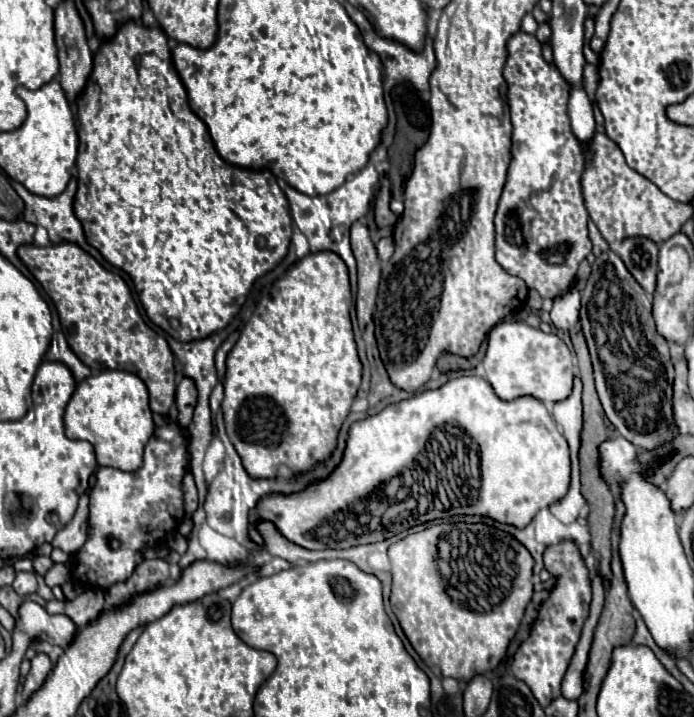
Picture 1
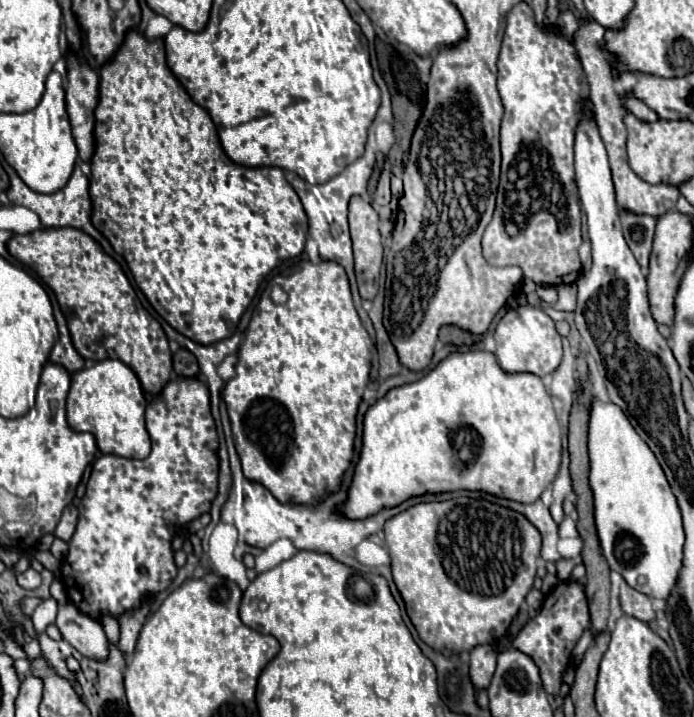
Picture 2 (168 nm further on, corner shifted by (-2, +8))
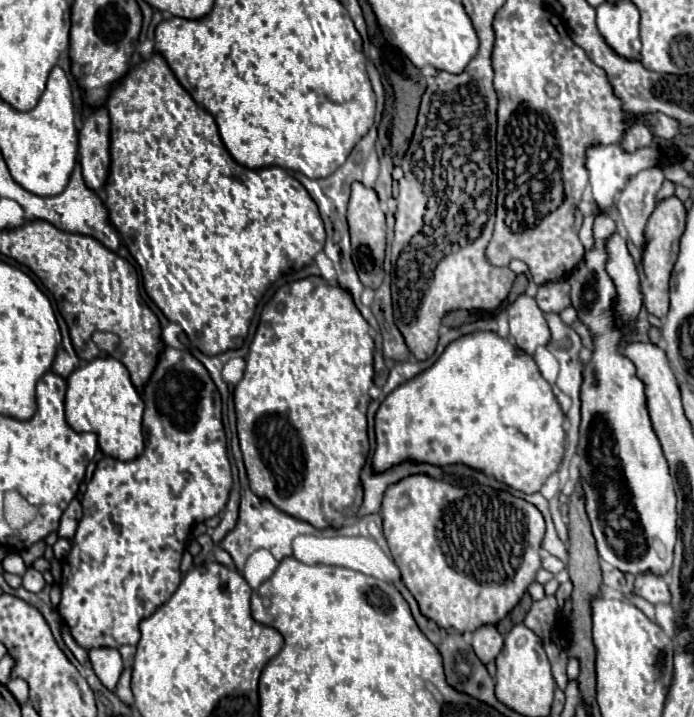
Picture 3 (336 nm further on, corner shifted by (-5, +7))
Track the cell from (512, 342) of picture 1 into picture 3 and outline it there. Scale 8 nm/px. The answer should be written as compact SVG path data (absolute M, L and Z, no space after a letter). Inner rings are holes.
M520 294L510 306L510 336L516 340L516 346L532 354L536 346L544 346L550 340L550 330L544 320L544 312L538 308L536 300L528 294Z

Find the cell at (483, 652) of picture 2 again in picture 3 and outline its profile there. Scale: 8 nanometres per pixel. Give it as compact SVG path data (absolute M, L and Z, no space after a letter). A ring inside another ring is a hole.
M484 624L478 630L474 630L474 638L472 638L472 646L476 656L486 664L490 660L494 660L500 650L502 650L502 634L496 630L496 624Z

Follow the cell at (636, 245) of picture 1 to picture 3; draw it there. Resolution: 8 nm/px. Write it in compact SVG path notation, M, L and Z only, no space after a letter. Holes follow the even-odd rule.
M658 166L648 168L636 174L618 196L616 202L618 216L622 220L622 226L628 230L630 240L638 248L644 246L644 226L656 206L656 194L662 182L664 182L662 170Z

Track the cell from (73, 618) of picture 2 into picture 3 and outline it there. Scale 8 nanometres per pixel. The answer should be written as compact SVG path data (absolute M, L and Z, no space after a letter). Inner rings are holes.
M94 648L94 650L88 650L88 654L90 654L92 668L94 668L96 676L100 678L100 682L108 690L114 692L116 684L120 680L120 674L124 670L120 652L116 648Z

